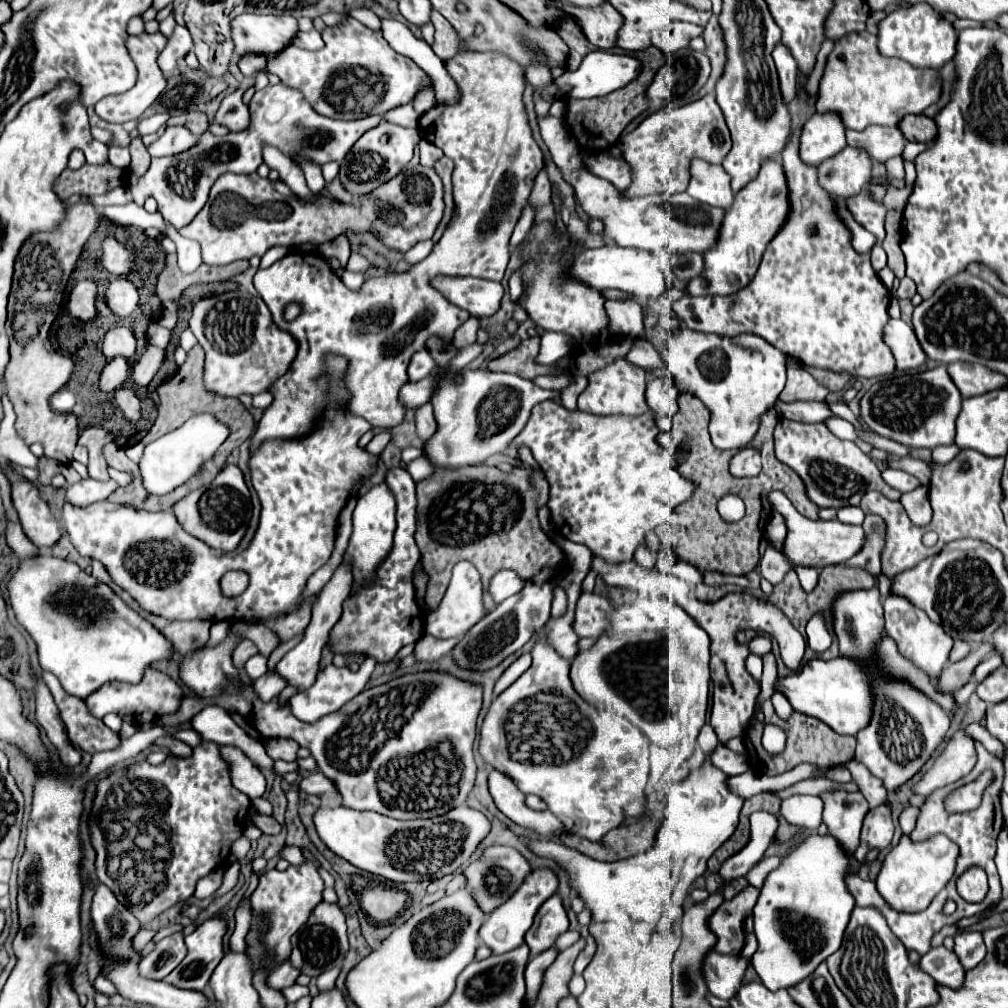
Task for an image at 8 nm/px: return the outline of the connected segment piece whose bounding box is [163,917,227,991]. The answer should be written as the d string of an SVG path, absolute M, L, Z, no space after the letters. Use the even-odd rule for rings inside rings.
M207 919L191 935L185 937L185 959L163 979L179 989L203 991L213 969L223 957L223 937L227 923L223 919Z

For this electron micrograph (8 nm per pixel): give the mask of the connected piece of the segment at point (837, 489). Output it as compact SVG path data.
M781 419L775 427L775 455L781 463L789 465L795 473L801 475L809 499L819 507L839 509L845 505L859 505L861 497L871 489L881 491L893 501L901 499L901 491L889 487L883 481L875 461L869 459L855 443L835 437L825 423L807 425L791 419Z

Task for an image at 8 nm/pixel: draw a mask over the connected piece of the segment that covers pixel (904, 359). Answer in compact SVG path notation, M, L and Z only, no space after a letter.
M889 319L885 325L885 343L893 349L899 371L917 369L927 361L927 355L921 349L915 331L901 319Z

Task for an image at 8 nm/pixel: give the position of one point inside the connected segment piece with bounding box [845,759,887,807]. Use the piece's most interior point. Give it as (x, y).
(872, 789)

